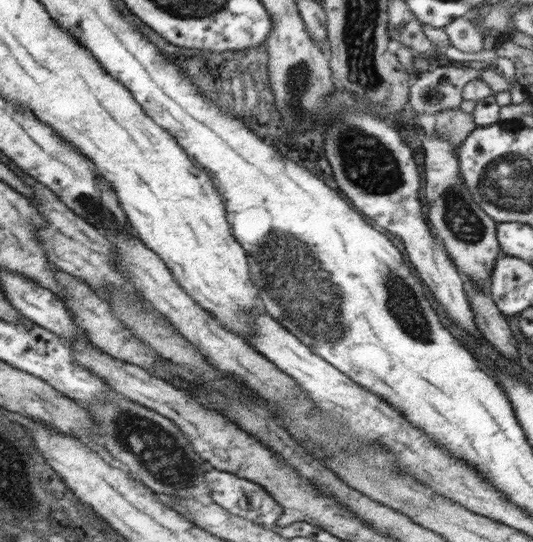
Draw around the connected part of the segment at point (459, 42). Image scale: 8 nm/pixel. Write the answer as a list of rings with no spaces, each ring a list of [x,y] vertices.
[[[468,16],[457,18],[443,28],[452,42],[451,46],[462,53],[476,54],[484,51],[484,37]]]

